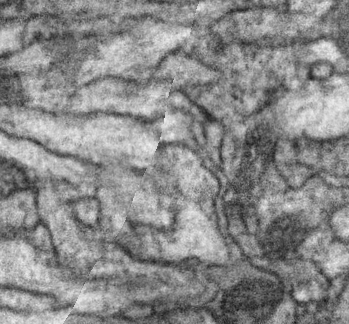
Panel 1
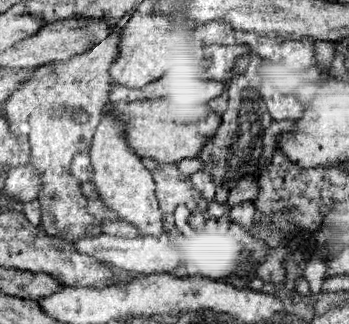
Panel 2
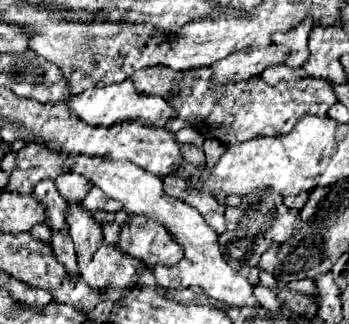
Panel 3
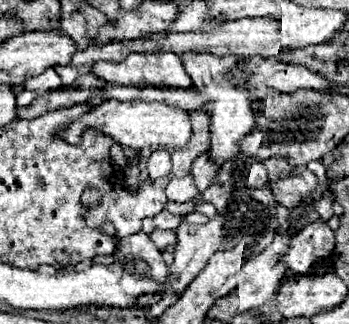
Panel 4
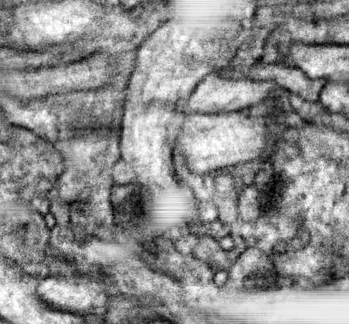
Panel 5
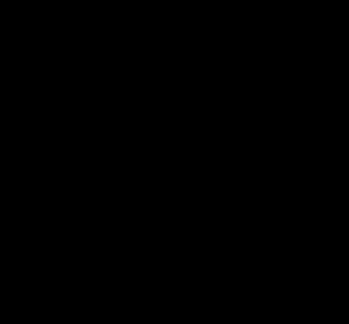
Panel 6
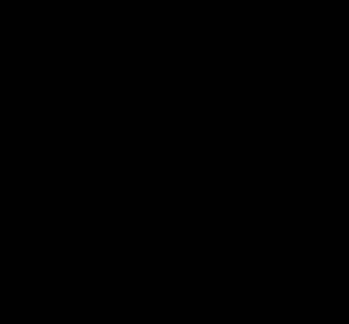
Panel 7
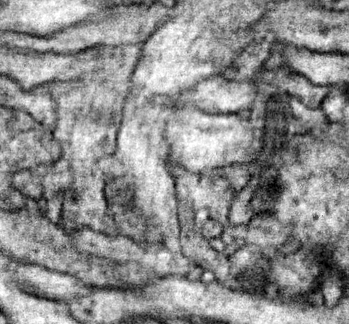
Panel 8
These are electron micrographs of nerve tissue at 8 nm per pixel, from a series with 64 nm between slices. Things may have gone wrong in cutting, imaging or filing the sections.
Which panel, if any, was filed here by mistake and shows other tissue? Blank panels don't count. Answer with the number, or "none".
none

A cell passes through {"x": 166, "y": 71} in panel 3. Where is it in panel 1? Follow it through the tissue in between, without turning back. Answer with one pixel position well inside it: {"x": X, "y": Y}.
{"x": 247, "y": 75}

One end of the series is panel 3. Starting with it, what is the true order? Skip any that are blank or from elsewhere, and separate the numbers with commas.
3, 1, 2, 8, 5, 4

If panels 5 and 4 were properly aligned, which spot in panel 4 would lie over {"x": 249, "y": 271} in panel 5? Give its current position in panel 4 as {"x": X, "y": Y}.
{"x": 139, "y": 251}

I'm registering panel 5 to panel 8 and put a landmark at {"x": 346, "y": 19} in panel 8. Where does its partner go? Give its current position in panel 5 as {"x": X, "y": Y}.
{"x": 338, "y": 10}

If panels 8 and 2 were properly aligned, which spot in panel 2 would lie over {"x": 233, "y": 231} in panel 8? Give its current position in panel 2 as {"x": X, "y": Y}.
{"x": 214, "y": 222}

